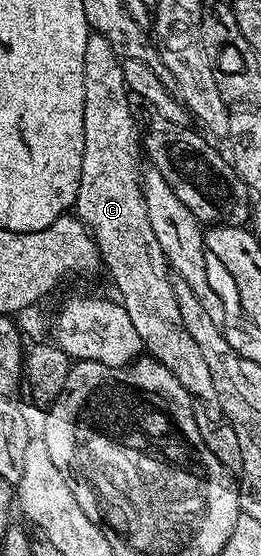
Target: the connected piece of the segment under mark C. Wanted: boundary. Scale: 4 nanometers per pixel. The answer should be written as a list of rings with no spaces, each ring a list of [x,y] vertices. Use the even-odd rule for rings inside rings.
[[[88,34],[85,45],[85,153],[81,157],[81,181],[73,211],[95,239],[102,266],[111,270],[111,279],[119,290],[118,298],[140,334],[146,354],[168,367],[192,400],[211,401],[215,399],[215,386],[209,365],[205,365],[197,341],[193,341],[183,328],[168,262],[146,216],[140,183],[141,166],[135,156],[141,151],[141,127],[131,116],[130,102],[123,65],[119,55],[113,53],[113,45],[109,45],[105,37]]]

